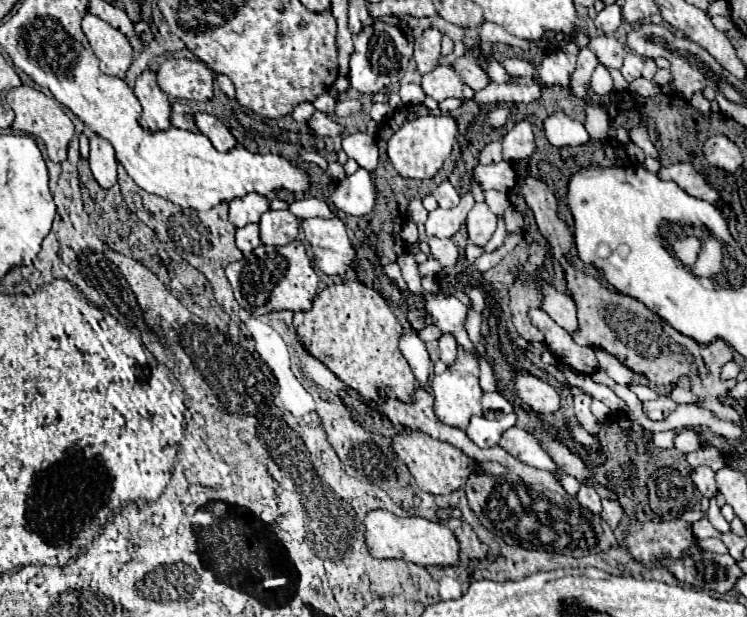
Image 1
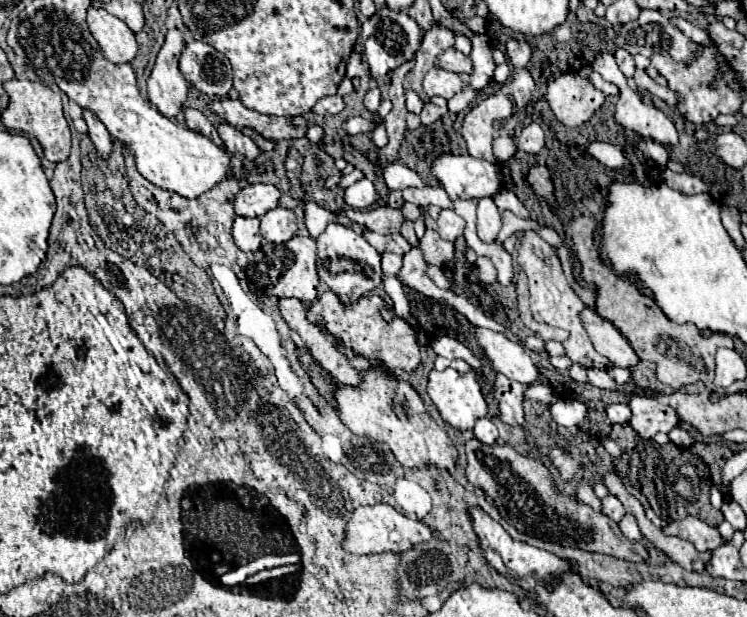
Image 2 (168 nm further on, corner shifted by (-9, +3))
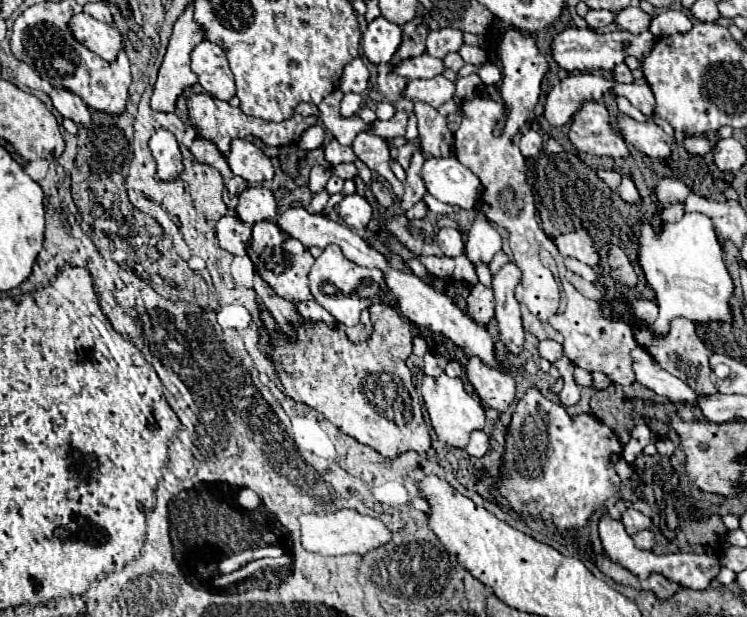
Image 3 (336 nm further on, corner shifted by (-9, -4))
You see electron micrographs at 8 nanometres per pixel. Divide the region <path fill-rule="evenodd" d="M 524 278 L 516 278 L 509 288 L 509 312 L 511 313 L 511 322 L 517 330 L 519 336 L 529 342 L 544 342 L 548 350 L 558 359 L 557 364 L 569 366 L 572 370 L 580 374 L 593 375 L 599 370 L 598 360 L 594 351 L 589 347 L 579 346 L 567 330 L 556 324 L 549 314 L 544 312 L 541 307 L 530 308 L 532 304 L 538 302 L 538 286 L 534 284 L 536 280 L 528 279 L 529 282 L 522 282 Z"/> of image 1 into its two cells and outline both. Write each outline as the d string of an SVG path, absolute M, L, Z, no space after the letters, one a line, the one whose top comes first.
M516 278L509 288L509 312L511 322L517 330L519 336L529 342L538 341L545 343L545 337L538 328L531 324L528 310L532 304L538 302L538 286L534 284L536 280L528 279L529 282L522 282L524 278Z
M541 307L528 310L531 324L545 337L545 345L558 359L557 364L569 366L580 374L593 375L599 370L598 360L589 347L579 346L567 330L556 324Z

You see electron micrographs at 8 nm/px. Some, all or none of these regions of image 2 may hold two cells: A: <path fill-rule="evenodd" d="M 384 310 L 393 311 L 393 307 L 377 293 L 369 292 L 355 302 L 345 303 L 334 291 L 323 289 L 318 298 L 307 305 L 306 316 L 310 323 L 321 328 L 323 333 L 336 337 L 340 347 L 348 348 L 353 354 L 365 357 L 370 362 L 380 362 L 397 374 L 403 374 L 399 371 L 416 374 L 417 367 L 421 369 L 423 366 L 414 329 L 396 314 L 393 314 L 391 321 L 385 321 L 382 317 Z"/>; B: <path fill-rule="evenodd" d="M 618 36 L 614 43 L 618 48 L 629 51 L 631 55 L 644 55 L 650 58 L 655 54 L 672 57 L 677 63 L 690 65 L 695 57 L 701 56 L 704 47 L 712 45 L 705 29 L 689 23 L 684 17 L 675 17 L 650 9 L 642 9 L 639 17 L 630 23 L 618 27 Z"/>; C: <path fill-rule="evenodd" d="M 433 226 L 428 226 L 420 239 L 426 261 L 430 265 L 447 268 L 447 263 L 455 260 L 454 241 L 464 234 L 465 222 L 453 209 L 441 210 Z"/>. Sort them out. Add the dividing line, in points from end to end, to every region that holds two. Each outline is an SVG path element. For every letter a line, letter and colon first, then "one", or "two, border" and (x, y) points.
A: one
B: two, border (670, 17), (669, 19), (690, 38), (704, 46)
C: two, border (434, 226), (443, 238), (453, 242)

